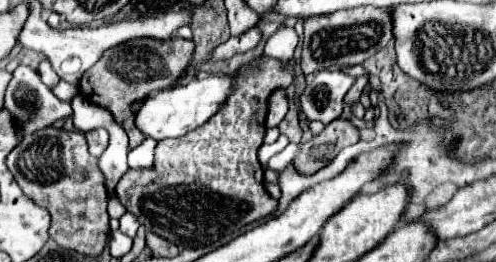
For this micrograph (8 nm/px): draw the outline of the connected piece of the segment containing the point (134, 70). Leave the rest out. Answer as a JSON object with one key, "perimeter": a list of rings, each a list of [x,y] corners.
{"perimeter":[[[136,39],[130,41],[124,47],[110,49],[102,55],[102,59],[96,65],[96,81],[90,81],[90,71],[80,79],[80,91],[82,97],[88,99],[90,103],[96,103],[104,109],[108,109],[116,121],[126,129],[130,137],[130,149],[138,147],[146,135],[134,127],[134,111],[130,107],[136,101],[146,99],[150,93],[170,89],[176,85],[176,81],[186,73],[188,65],[192,63],[194,55],[194,43],[186,39],[172,39],[170,43],[154,41],[154,39]]]}

